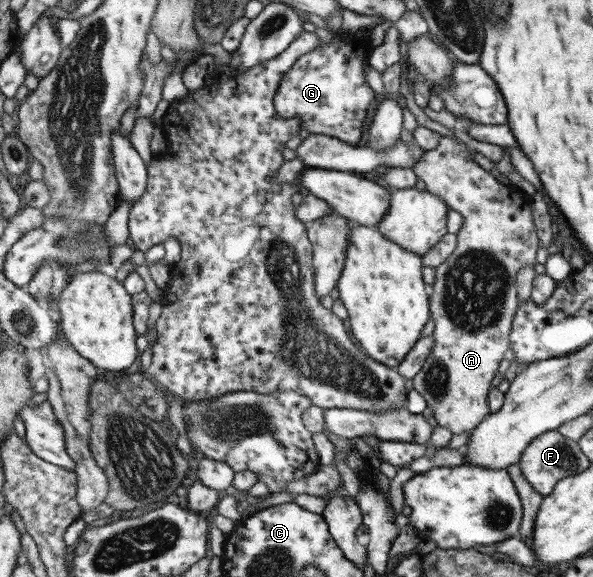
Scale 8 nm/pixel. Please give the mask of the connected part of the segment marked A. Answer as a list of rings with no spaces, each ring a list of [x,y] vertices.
[[[442,137],[440,144],[424,154],[414,166],[414,171],[428,191],[442,197],[452,210],[464,215],[464,224],[457,233],[458,246],[452,256],[436,268],[435,280],[429,289],[431,319],[435,323],[431,336],[435,346],[413,380],[413,388],[424,396],[436,422],[455,436],[473,433],[482,419],[492,412],[489,402],[492,390],[490,386],[496,378],[500,362],[508,358],[512,348],[509,337],[519,308],[516,276],[520,268],[534,266],[536,252],[536,236],[530,216],[530,195],[512,184],[498,182],[497,174],[484,170],[474,160],[474,156],[476,152],[460,139]]]

